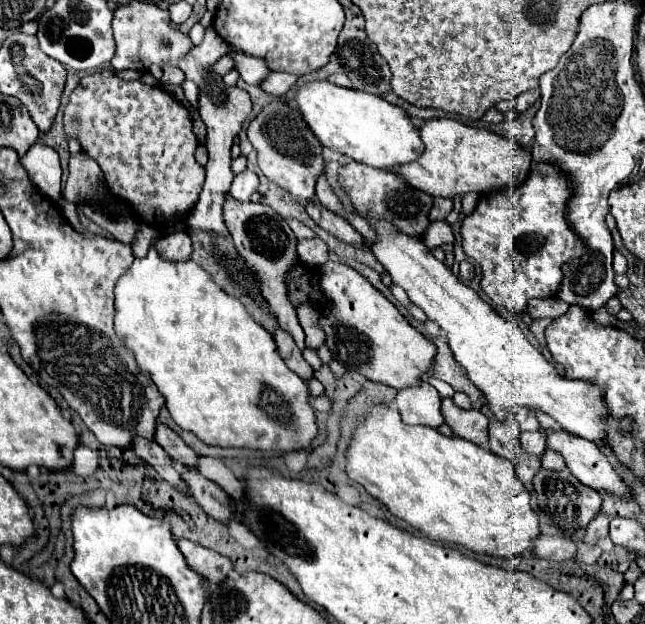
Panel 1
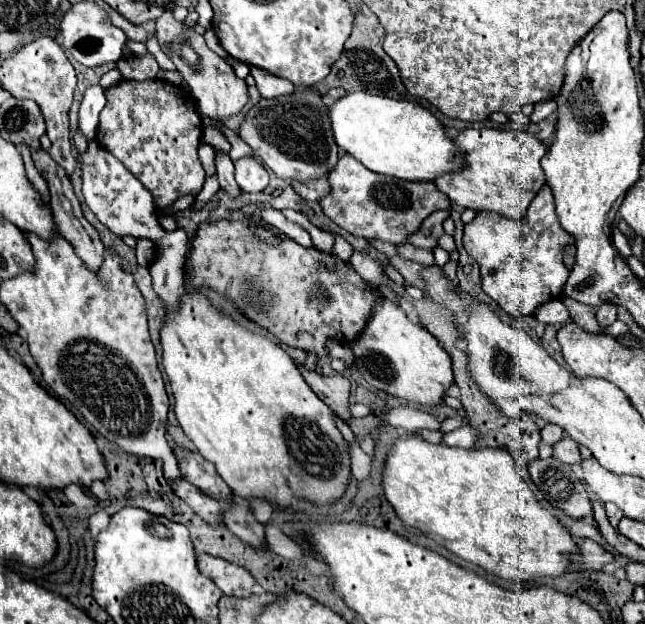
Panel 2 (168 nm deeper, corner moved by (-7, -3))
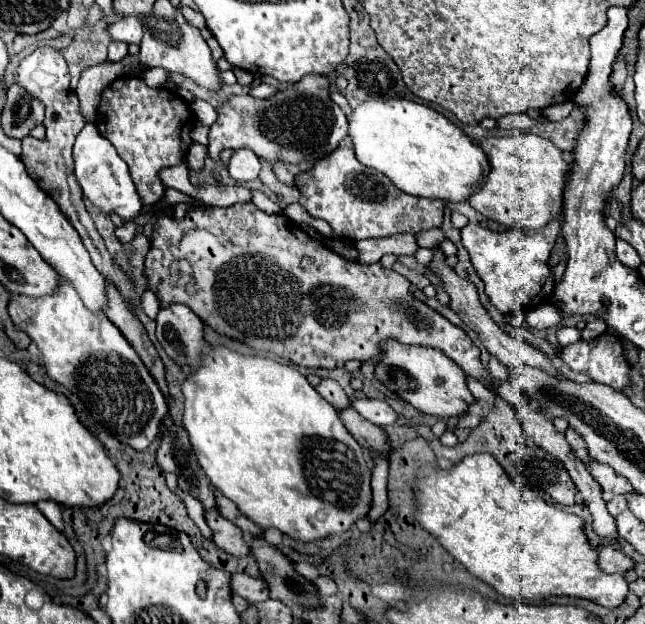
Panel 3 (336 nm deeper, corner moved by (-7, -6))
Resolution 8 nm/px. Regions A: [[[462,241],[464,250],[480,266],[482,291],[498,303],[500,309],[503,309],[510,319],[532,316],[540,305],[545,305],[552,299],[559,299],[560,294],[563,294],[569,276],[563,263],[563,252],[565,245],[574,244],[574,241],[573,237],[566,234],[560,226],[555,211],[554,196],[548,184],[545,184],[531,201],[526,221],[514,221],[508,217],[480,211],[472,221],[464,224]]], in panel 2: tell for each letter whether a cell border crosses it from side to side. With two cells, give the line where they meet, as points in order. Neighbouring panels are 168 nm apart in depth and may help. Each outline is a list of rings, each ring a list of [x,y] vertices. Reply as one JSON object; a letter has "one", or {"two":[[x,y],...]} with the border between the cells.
{"A":"one"}

